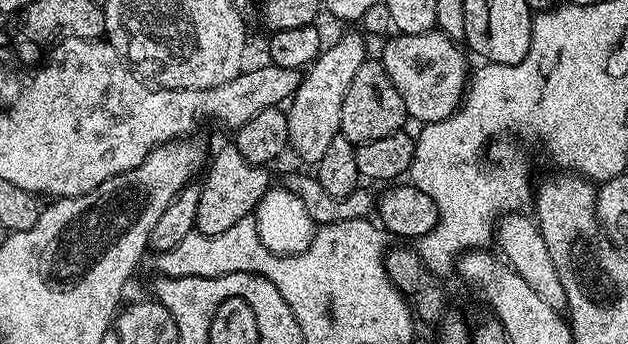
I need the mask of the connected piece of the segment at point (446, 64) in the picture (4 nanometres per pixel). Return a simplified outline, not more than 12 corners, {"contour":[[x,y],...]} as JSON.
{"contour":[[393,33],[378,61],[409,119],[446,120],[470,81],[457,39]]}

